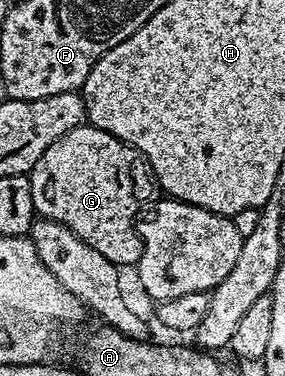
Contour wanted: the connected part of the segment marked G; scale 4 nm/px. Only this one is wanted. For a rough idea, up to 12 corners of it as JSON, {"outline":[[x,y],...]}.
{"outline":[[95,125],[29,176],[38,216],[138,266],[143,154]]}

